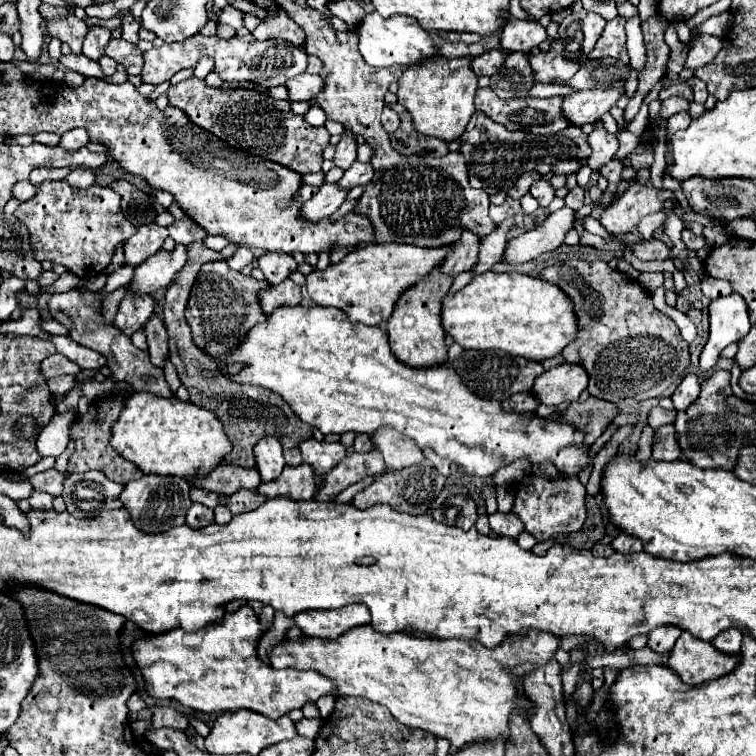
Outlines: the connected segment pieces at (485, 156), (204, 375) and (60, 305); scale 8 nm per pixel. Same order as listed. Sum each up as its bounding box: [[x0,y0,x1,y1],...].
[[460,113,592,193],[164,243,312,469],[48,287,172,397]]

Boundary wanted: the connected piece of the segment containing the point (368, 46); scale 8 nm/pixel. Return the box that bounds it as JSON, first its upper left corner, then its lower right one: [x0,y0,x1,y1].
[354,11,438,67]

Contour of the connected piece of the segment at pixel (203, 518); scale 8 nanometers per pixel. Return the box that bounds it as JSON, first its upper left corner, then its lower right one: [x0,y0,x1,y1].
[186,503,214,529]

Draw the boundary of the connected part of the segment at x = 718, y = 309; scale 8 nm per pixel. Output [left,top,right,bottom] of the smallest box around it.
[700,293,750,371]

